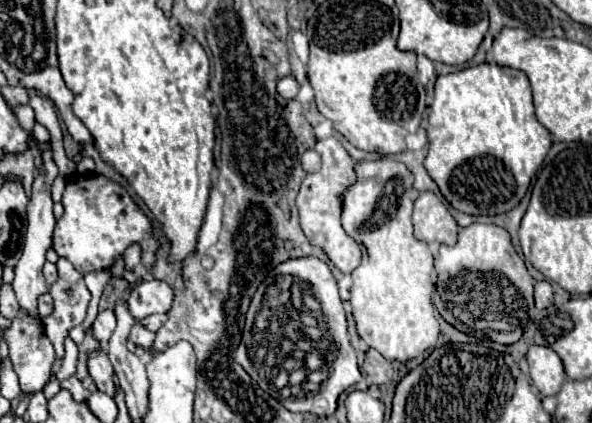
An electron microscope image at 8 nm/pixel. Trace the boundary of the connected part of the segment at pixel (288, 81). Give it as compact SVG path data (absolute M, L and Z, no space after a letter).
M283 77L283 79L279 79L279 83L277 83L277 91L279 91L279 95L283 95L285 99L293 99L293 97L297 95L297 91L299 91L299 83L297 83L293 77Z

